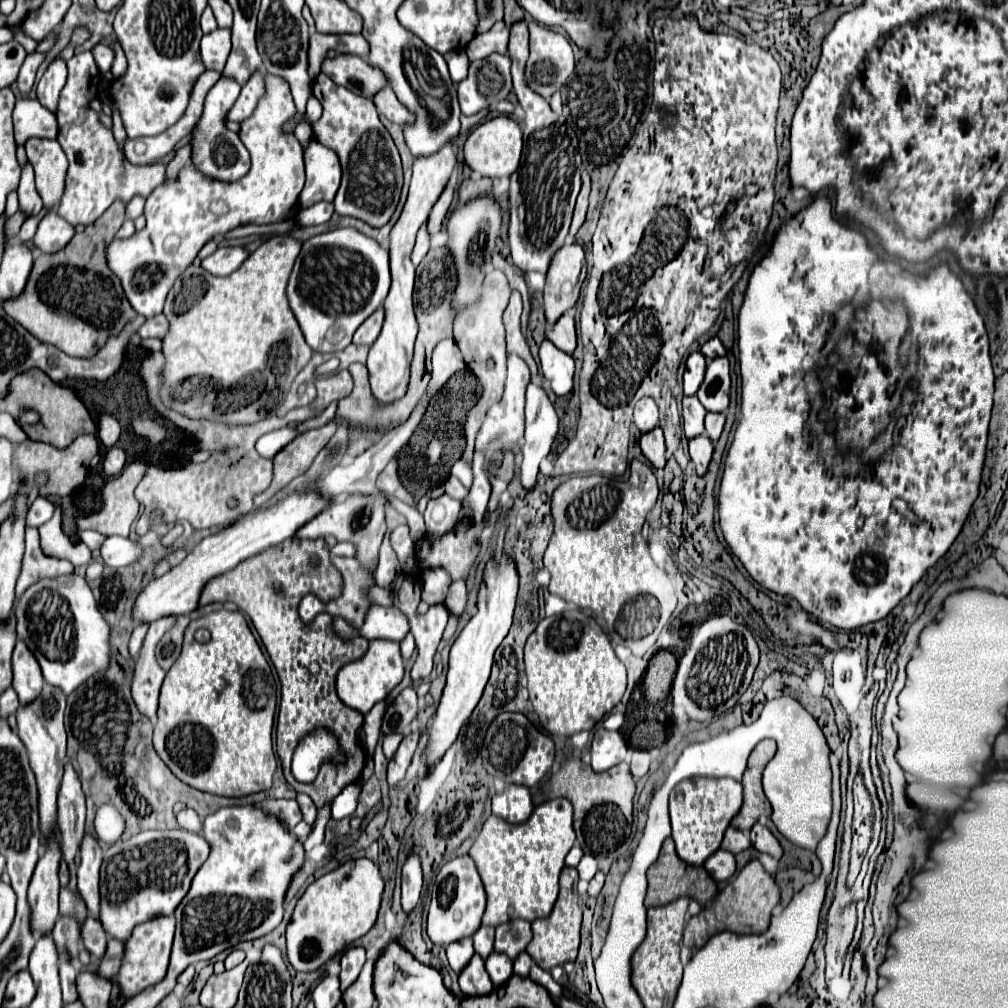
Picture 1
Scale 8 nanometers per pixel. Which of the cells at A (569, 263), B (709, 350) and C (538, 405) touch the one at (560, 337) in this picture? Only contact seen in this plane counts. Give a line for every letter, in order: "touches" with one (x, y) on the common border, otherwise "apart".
A: touches (562, 315)
B: apart
C: apart

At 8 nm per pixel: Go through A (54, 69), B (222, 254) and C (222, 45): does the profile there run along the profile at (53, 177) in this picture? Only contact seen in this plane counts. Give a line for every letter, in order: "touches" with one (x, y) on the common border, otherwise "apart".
A: apart
B: apart
C: apart

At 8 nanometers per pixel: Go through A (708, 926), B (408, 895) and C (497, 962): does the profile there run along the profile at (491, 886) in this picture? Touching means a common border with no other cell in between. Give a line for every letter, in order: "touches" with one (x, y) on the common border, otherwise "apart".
A: apart
B: apart
C: apart

